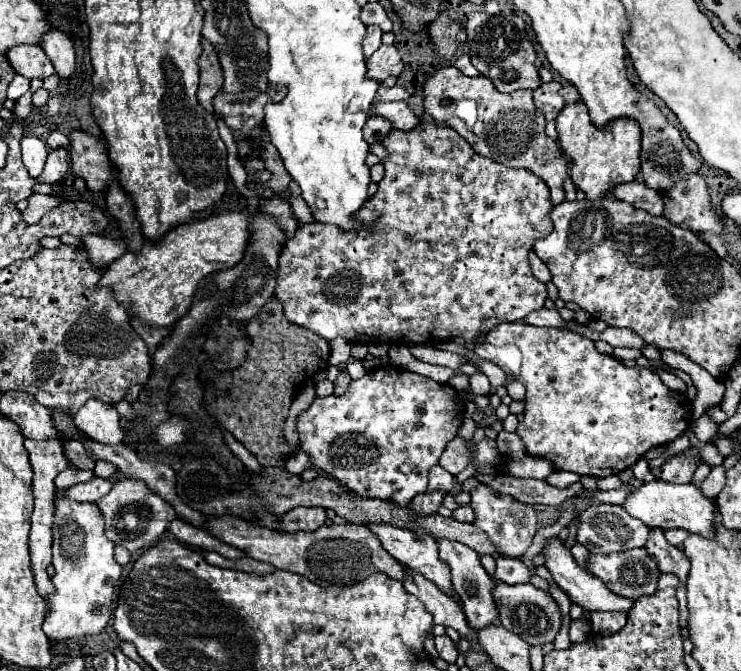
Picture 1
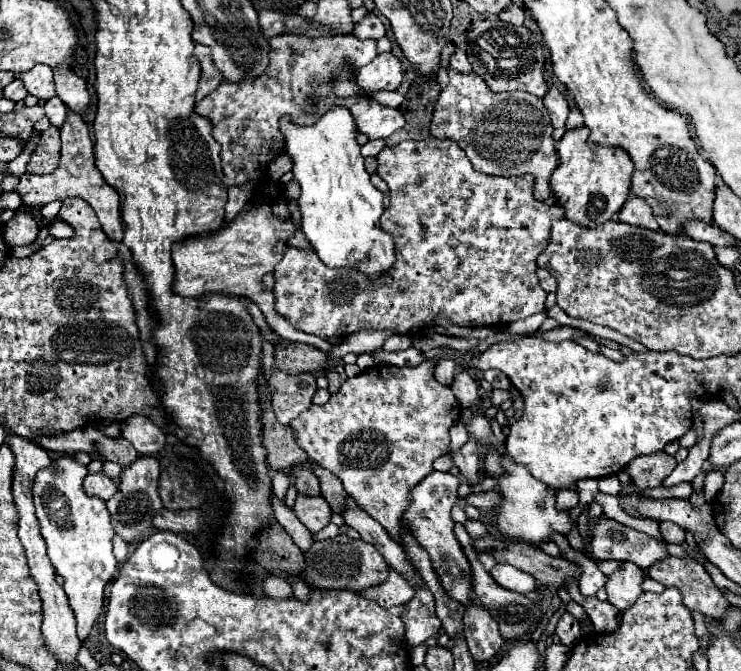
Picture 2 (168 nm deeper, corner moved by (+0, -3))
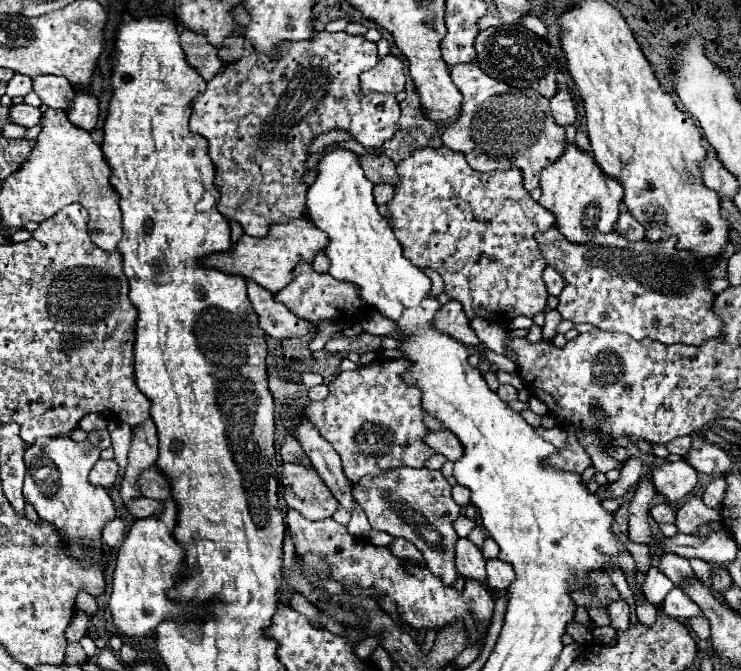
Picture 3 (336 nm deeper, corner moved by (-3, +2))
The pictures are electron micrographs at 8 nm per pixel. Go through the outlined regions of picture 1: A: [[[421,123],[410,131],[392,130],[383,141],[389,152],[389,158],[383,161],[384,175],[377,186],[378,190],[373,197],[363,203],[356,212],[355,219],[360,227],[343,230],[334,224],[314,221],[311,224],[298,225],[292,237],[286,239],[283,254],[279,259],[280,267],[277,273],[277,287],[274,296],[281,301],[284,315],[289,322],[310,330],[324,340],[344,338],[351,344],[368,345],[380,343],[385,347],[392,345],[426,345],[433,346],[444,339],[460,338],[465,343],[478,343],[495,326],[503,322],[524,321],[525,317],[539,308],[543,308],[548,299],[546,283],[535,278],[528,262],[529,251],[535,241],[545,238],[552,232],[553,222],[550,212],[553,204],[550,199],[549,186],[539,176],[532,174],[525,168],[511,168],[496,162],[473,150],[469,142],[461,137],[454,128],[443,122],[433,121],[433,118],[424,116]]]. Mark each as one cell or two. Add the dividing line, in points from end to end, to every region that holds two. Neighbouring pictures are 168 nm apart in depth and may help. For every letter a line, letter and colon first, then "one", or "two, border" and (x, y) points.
A: one

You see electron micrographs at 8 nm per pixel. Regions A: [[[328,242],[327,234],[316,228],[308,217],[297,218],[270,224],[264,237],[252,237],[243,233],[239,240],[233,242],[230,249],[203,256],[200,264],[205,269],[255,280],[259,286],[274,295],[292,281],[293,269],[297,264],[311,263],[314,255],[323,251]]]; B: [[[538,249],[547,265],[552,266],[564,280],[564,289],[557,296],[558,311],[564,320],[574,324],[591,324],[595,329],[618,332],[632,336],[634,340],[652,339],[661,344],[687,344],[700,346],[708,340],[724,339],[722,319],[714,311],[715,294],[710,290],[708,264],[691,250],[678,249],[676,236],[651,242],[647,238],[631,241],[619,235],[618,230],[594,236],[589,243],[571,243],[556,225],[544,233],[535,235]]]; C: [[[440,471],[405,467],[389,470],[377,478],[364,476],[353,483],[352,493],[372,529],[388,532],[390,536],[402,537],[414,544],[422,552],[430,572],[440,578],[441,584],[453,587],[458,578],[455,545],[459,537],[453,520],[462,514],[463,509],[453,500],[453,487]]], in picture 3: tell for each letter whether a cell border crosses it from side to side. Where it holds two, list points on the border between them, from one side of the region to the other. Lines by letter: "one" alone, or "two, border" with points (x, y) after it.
A: one
B: one
C: one

